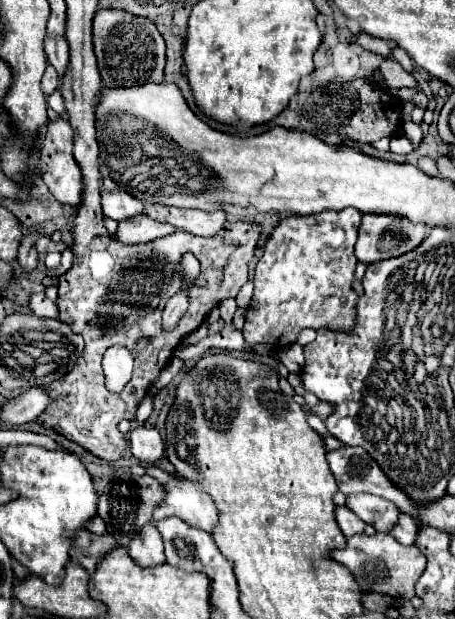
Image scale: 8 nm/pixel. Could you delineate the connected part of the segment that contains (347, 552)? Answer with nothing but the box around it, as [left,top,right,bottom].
[333,533,425,599]

